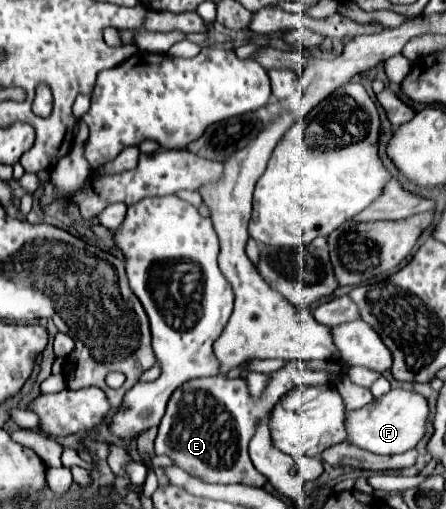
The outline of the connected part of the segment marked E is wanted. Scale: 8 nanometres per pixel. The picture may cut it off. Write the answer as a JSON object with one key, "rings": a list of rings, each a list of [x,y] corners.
{"rings":[[[287,362],[287,366],[269,374],[269,388],[265,388],[265,396],[261,396],[261,400],[253,400],[253,396],[249,396],[245,378],[209,376],[187,380],[169,398],[167,412],[155,438],[155,454],[169,456],[179,468],[207,482],[261,488],[267,478],[255,470],[247,454],[257,420],[261,420],[261,416],[265,416],[269,408],[273,408],[279,398],[295,386],[333,386],[335,380],[337,378],[333,374],[309,370],[303,362]]]}

